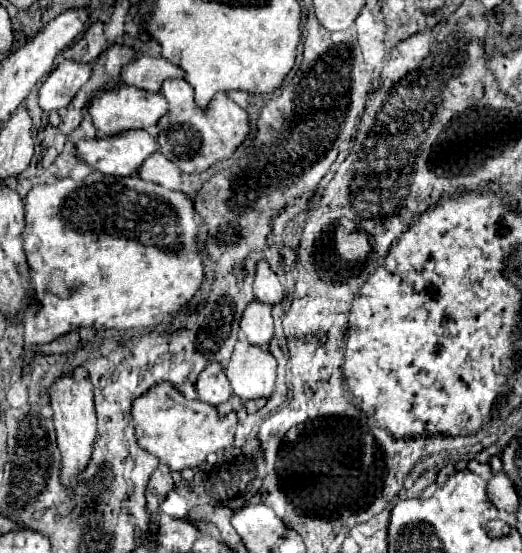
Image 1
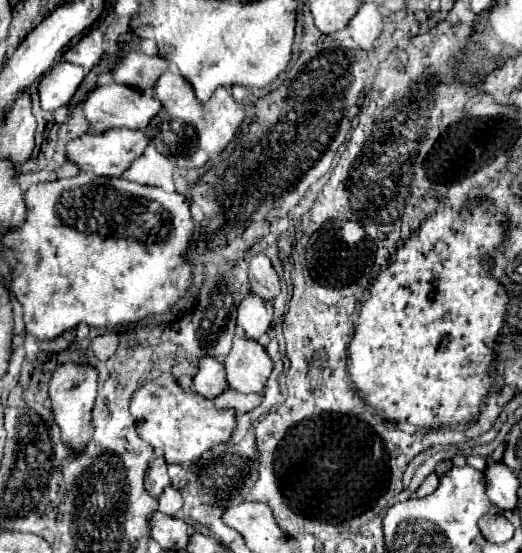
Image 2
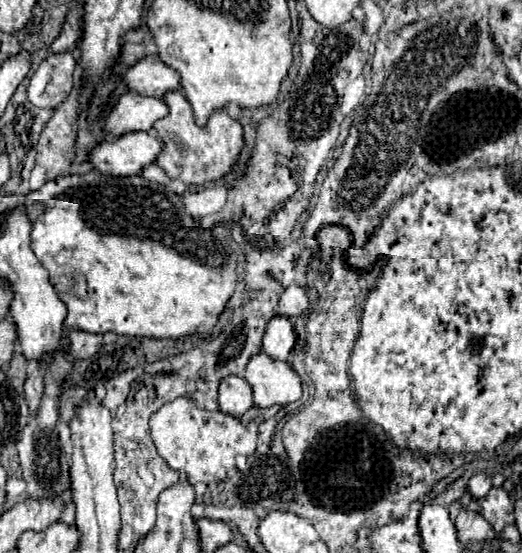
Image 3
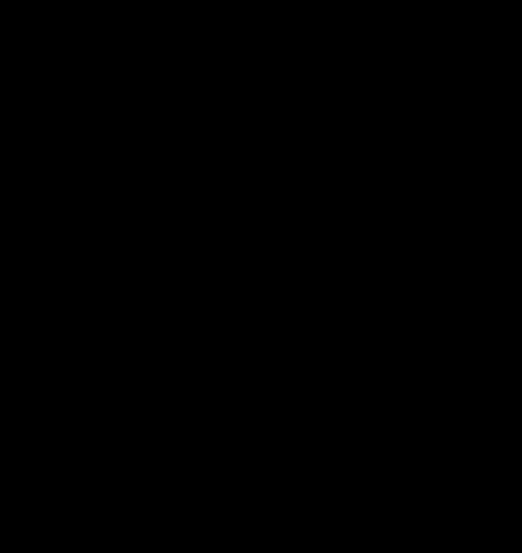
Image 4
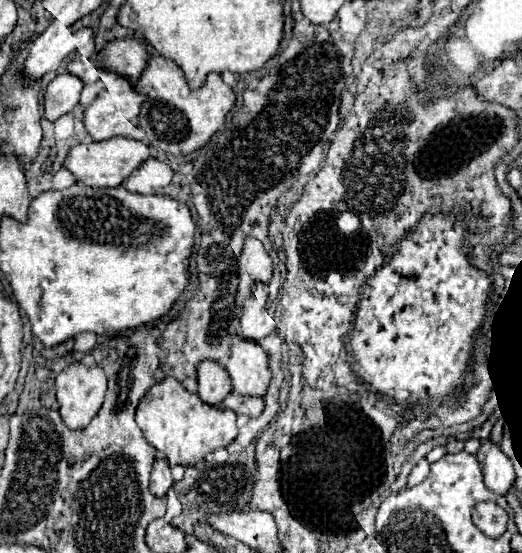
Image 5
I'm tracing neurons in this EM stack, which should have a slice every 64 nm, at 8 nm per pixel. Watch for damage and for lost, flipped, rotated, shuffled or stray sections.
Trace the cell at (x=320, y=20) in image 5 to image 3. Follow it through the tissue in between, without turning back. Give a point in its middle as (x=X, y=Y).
(x=330, y=9)

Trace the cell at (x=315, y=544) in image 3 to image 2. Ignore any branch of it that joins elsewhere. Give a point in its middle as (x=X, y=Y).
(x=254, y=521)

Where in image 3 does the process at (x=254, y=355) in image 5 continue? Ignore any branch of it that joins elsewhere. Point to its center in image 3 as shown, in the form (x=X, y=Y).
(x=274, y=382)

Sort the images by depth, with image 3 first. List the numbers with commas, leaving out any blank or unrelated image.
3, 1, 2, 5

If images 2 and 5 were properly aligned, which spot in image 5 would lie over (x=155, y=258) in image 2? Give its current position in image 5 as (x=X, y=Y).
(x=161, y=268)

